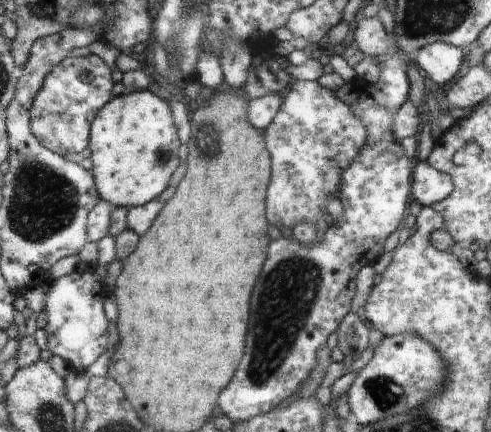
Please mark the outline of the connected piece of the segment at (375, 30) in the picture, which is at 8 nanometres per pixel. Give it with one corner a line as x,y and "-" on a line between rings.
362,15
358,17
357,25
354,26
355,47
358,47
365,56
376,58
386,54
386,32
380,26
378,17
367,18

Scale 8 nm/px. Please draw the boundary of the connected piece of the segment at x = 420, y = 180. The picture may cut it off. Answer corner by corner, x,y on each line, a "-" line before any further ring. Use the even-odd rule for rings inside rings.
416,161
413,174
413,194
422,207
445,199
452,189
452,179
449,174
432,168
427,161

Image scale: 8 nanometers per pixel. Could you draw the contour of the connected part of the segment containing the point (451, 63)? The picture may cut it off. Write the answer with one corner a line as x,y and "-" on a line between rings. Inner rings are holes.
434,42
422,46
416,52
415,62
426,76
431,88
436,88
450,82
458,74
462,60
464,54
461,48
448,43

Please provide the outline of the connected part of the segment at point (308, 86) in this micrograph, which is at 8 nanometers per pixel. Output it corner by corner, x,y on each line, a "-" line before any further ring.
297,80
283,93
282,106
265,132
266,148
270,148
274,166
274,184
270,184
270,224
292,228
304,220
310,224
316,224
318,220
326,222
331,216
328,200
340,200
338,192
342,188
342,175
366,144
366,126
362,120
354,116
350,106
338,99
336,91
322,86
318,80

